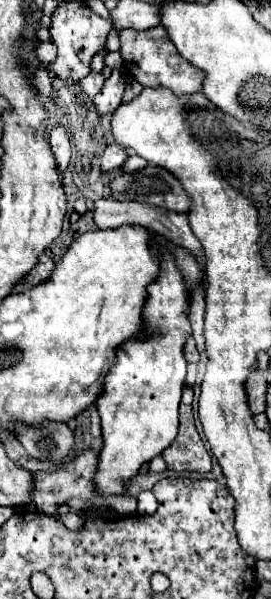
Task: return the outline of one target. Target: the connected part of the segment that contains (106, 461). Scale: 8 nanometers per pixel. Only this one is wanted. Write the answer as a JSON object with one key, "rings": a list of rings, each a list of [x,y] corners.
{"rings":[[[161,255],[161,275],[149,285],[149,299],[145,303],[145,321],[149,331],[137,339],[129,339],[117,351],[117,363],[105,377],[103,393],[97,399],[101,415],[103,447],[95,471],[95,489],[99,495],[125,495],[127,483],[137,475],[143,463],[161,455],[173,443],[179,429],[177,409],[185,381],[183,345],[191,335],[187,319],[189,301],[185,281],[171,257]]]}

